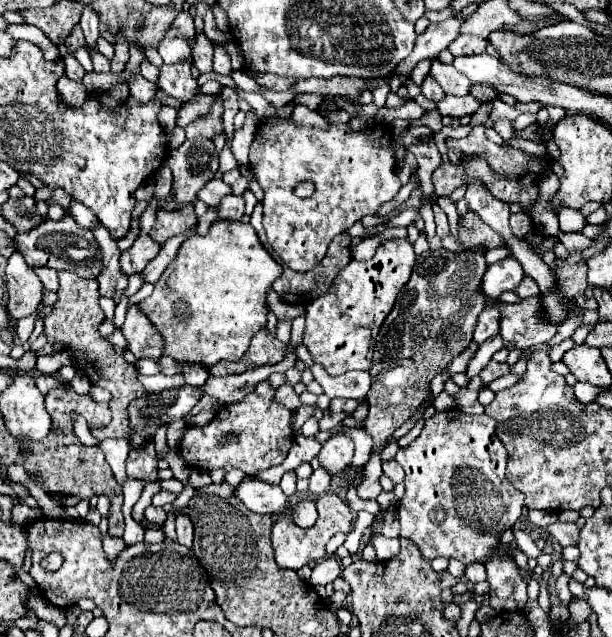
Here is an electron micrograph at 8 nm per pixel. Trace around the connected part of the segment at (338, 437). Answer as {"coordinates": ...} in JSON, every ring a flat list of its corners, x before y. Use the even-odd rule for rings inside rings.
{"coordinates":[[333,434,317,454,321,466,333,476,341,476,347,466,351,466,353,458,353,440,345,434]]}

